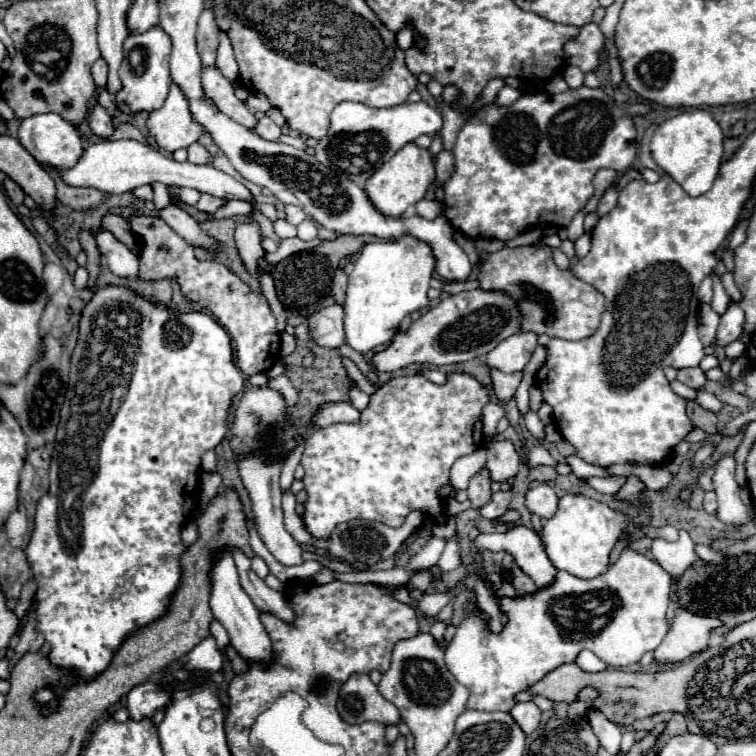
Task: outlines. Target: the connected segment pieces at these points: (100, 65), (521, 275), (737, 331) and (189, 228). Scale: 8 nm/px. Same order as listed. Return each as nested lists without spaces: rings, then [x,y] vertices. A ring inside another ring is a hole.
[[[98,58],[98,60],[94,62],[94,66],[92,66],[92,76],[94,76],[94,82],[96,82],[96,86],[106,86],[108,64],[106,64],[102,58]]]
[[[502,248],[500,252],[488,256],[488,262],[482,266],[478,274],[478,280],[480,288],[504,290],[520,302],[524,332],[548,334],[564,340],[584,340],[592,336],[600,326],[604,296],[590,284],[572,276],[570,270],[558,270],[558,266],[552,260],[550,248]]]
[[[730,302],[728,310],[720,316],[716,344],[726,346],[726,344],[738,340],[742,336],[742,330],[744,330],[744,310],[736,302]]]
[[[168,204],[166,208],[158,210],[158,214],[160,214],[160,218],[162,218],[176,234],[180,234],[188,244],[192,244],[192,246],[202,246],[202,248],[206,248],[206,250],[212,250],[212,248],[214,248],[216,240],[212,240],[210,236],[206,236],[206,234],[200,230],[198,222],[196,222],[192,216],[188,216],[182,208],[178,208],[176,204]]]

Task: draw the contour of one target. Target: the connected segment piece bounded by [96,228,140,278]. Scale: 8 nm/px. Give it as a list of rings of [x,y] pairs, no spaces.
[[[100,228],[96,232],[96,244],[100,248],[100,252],[104,252],[108,256],[108,268],[122,278],[132,278],[138,274],[138,264],[140,258],[138,254],[130,252],[122,242],[118,242],[108,230]]]

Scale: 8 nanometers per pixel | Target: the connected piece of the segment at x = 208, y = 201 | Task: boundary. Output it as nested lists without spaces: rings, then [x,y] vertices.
[[[202,194],[200,200],[196,202],[196,208],[202,210],[202,212],[208,212],[208,214],[214,214],[224,202],[226,202],[226,200],[218,200],[216,196],[210,196],[210,194],[206,196],[206,194]]]

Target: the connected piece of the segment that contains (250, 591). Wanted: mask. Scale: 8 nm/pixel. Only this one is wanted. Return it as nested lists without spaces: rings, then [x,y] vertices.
[[[240,550],[234,552],[234,564],[238,568],[238,576],[240,576],[240,584],[244,588],[244,592],[250,596],[250,600],[254,602],[254,606],[260,610],[260,612],[268,612],[268,614],[274,614],[278,616],[280,620],[288,622],[288,624],[294,624],[296,620],[296,614],[294,610],[290,608],[288,600],[284,594],[268,588],[264,584],[264,580],[260,580],[254,570],[250,568],[250,558],[244,556]]]

